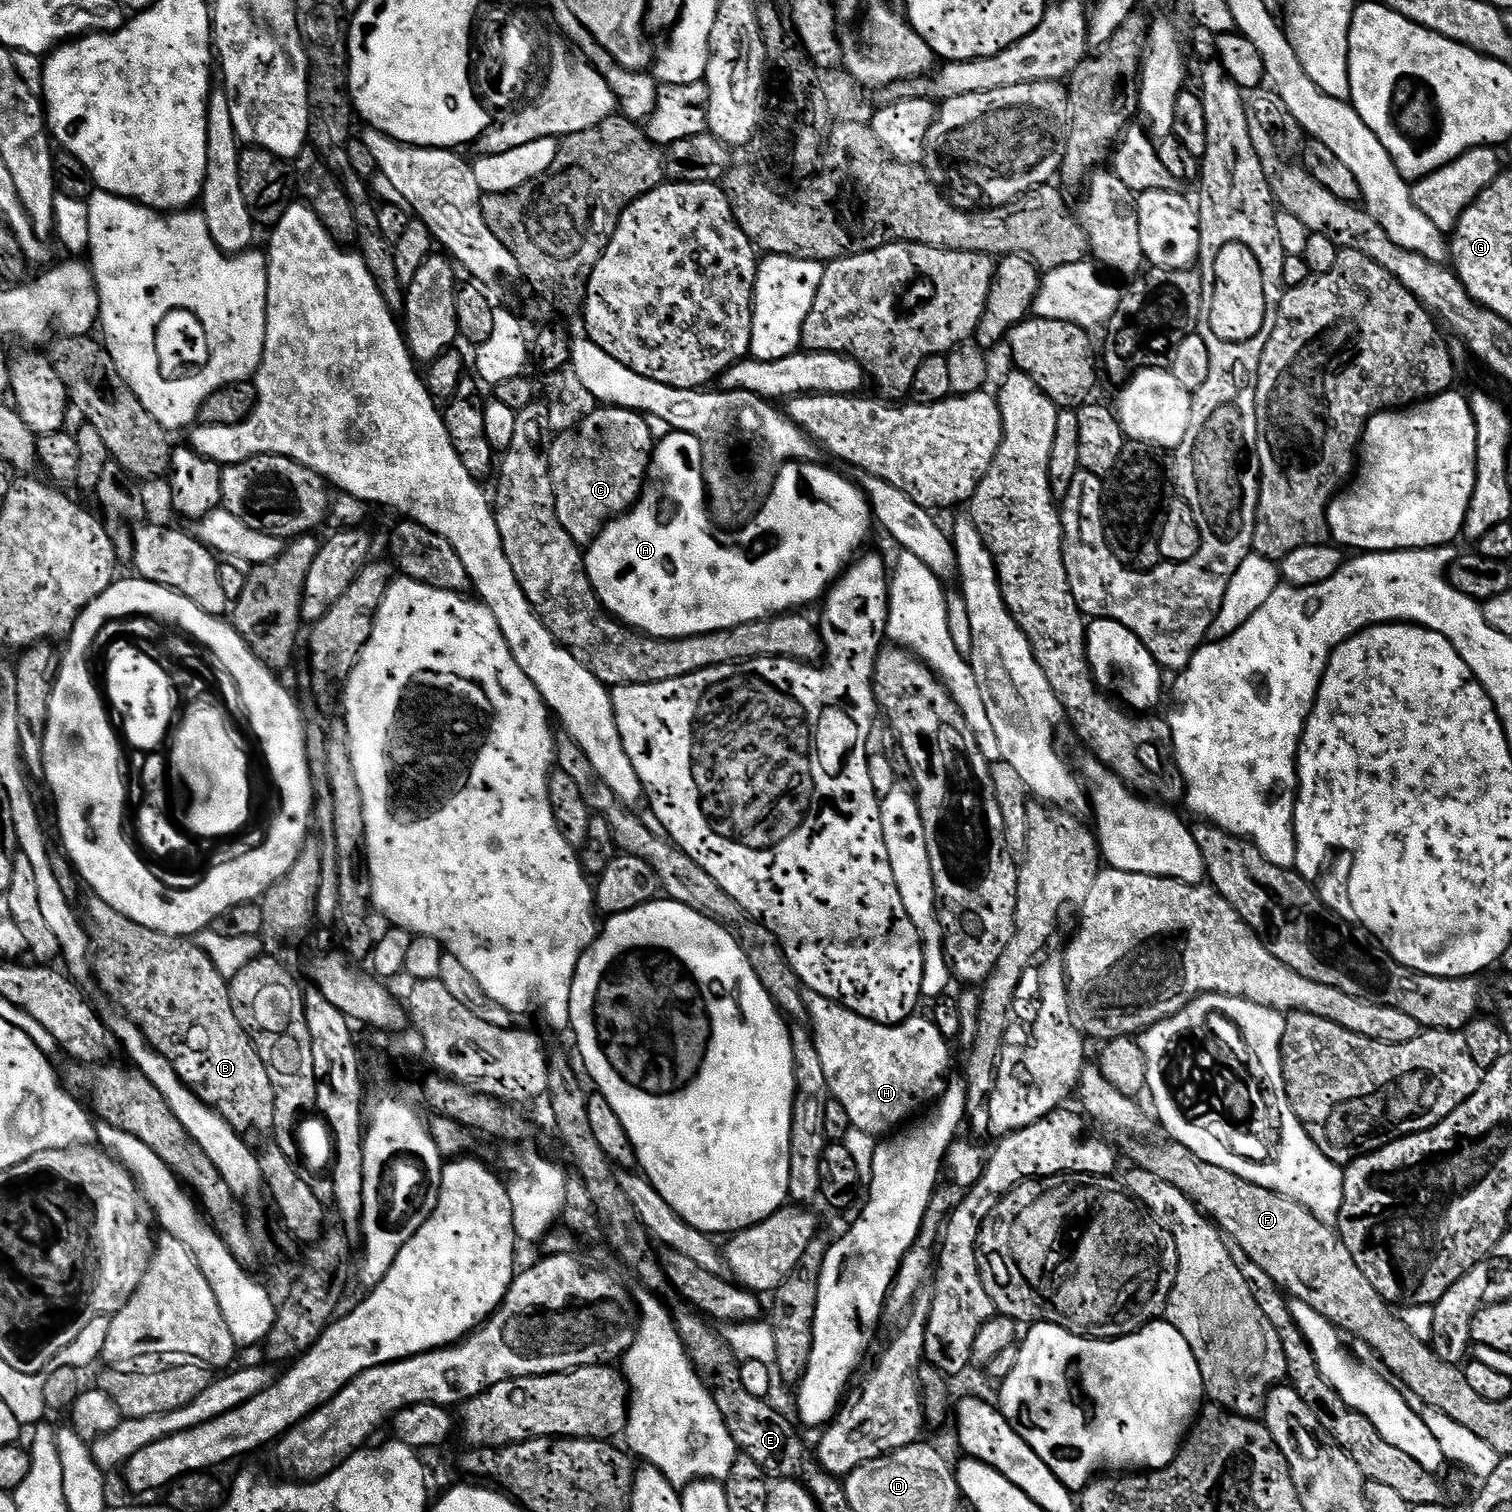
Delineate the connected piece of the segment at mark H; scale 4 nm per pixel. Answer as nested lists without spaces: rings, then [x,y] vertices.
[[[807,990],[802,994],[802,1002],[808,1011],[806,1020],[818,1046],[818,1055],[822,1058],[822,1071],[826,1074],[831,1099],[846,1106],[852,1127],[877,1138],[887,1137],[895,1133],[905,1123],[903,1120],[914,1115],[924,1103],[935,1105],[943,1096],[950,1079],[948,1067],[952,1064],[952,1056],[948,1053],[949,1041],[945,1040],[931,1019],[924,1017],[923,1020],[920,1014],[916,1014],[900,1024],[879,1024],[854,1014],[854,1010],[838,1000]]]

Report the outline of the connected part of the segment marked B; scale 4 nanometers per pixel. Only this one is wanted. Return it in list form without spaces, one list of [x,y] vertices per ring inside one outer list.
[[[89,895],[87,899],[88,920],[86,918],[86,929],[91,937],[91,951],[94,953],[95,983],[100,983],[101,990],[120,1007],[117,1009],[140,1027],[144,1037],[152,1043],[152,1048],[158,1050],[171,1062],[178,1076],[182,1078],[184,1085],[194,1094],[198,1094],[198,1098],[202,1098],[202,1102],[206,1102],[206,1106],[210,1106],[226,1122],[230,1122],[234,1131],[241,1134],[249,1134],[248,1132],[271,1133],[274,1126],[274,1086],[270,1082],[270,1074],[266,1074],[266,1066],[262,1066],[262,1058],[258,1058],[258,1050],[254,1046],[254,1042],[248,1037],[246,1030],[238,1022],[238,1018],[234,1018],[234,1006],[230,1002],[230,994],[228,993],[229,981],[222,974],[218,974],[214,962],[210,962],[208,955],[191,939],[162,934],[158,930],[138,926],[138,922],[126,918],[126,914],[118,914],[118,910],[114,910],[114,906],[106,906],[106,902],[102,902],[102,898]]]

